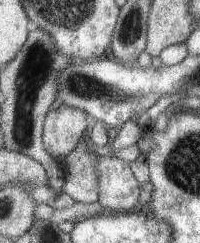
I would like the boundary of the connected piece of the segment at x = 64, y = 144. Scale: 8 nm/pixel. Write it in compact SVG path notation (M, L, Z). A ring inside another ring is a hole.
M60 105L53 109L45 120L45 148L57 161L64 161L75 150L79 138L93 121L81 108Z

